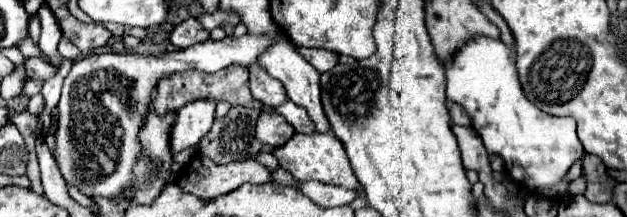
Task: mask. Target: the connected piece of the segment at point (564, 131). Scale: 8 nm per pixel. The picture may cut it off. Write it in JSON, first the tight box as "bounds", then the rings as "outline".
{"bounds":[445,36,583,200],"outline":[[[475,36],[461,44],[445,62],[445,78],[447,78],[447,100],[463,106],[467,116],[471,118],[473,128],[481,136],[485,150],[489,154],[499,154],[505,162],[505,172],[525,190],[539,192],[553,200],[563,200],[569,196],[569,180],[567,172],[575,160],[583,156],[583,146],[575,132],[575,120],[573,118],[557,118],[551,114],[541,112],[537,106],[533,106],[519,82],[517,74],[517,54],[515,46],[505,44],[499,38],[485,38]]]}

